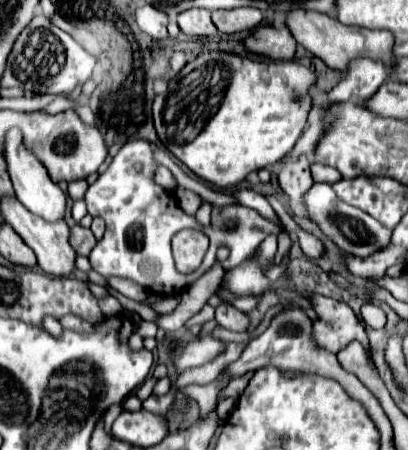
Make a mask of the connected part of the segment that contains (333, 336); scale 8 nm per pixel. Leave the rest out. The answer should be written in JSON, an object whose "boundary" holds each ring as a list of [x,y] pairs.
{"boundary":[[[315,295],[313,299],[313,307],[319,313],[313,335],[317,335],[317,341],[321,341],[321,347],[329,347],[329,351],[337,353],[347,347],[349,341],[357,339],[369,349],[365,329],[349,305],[321,295]]]}

